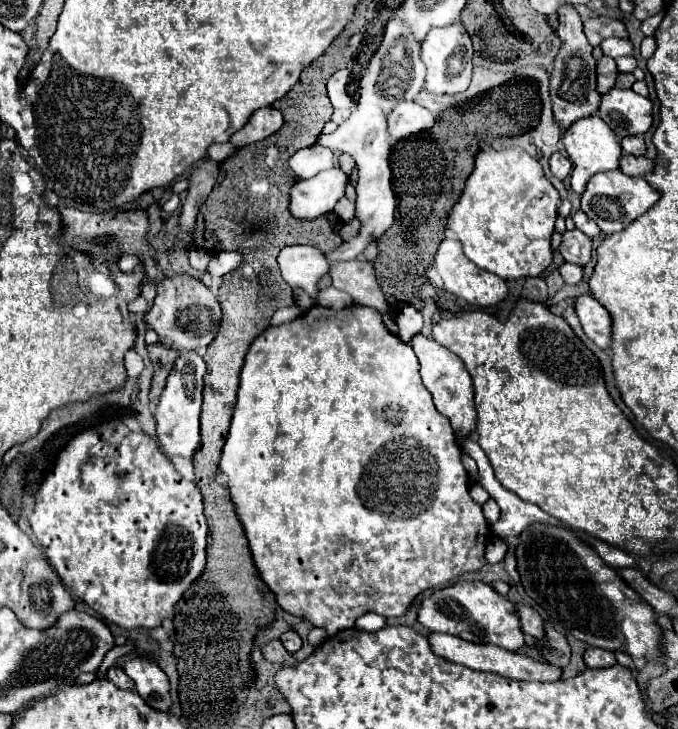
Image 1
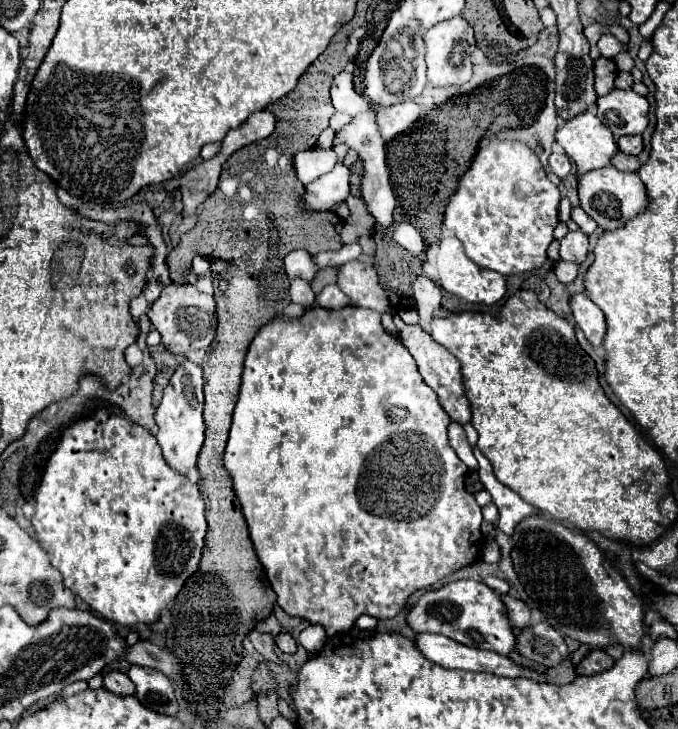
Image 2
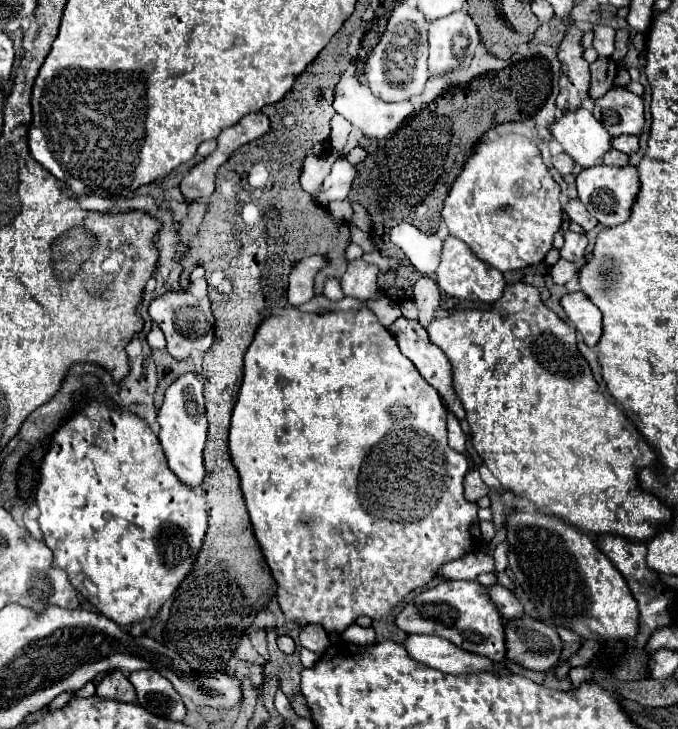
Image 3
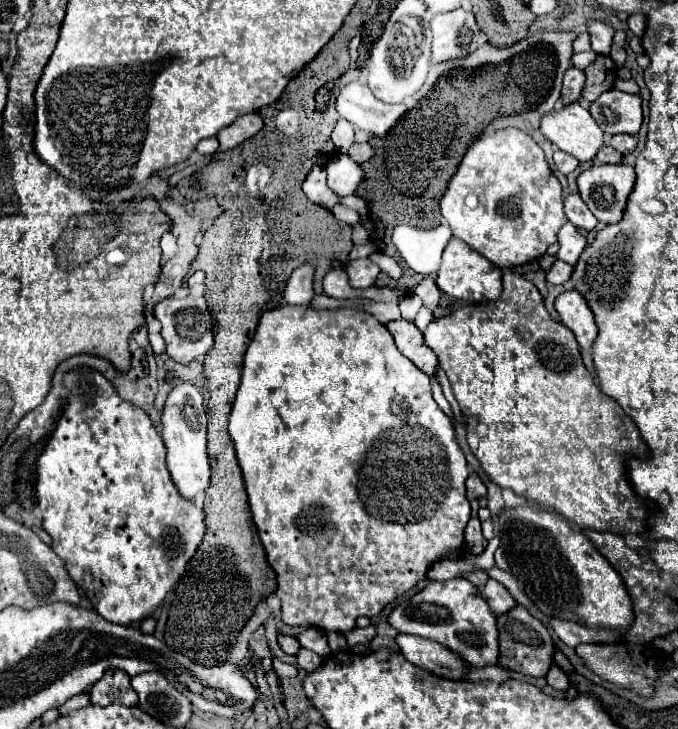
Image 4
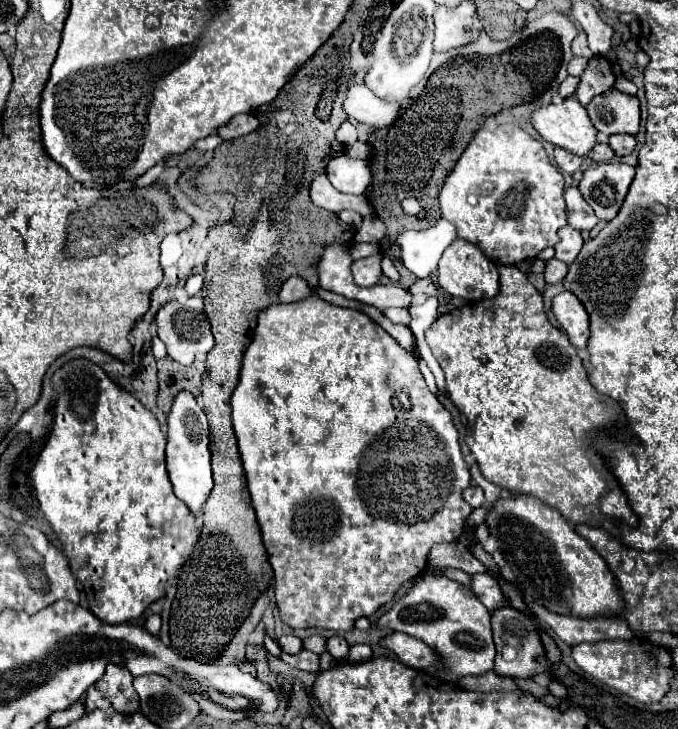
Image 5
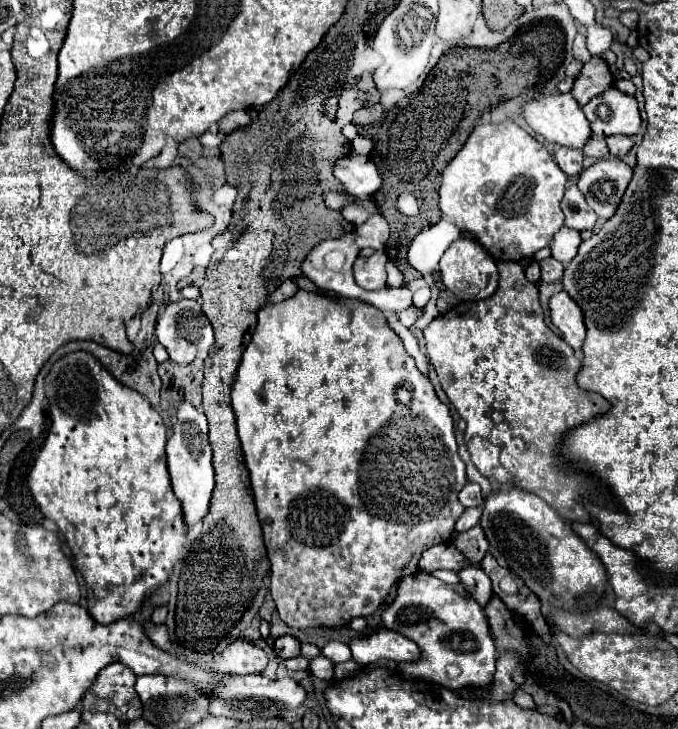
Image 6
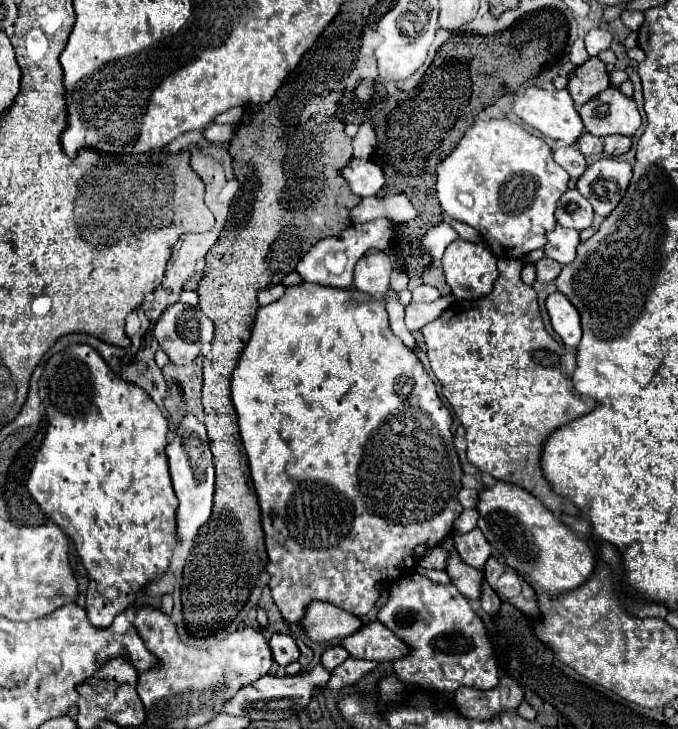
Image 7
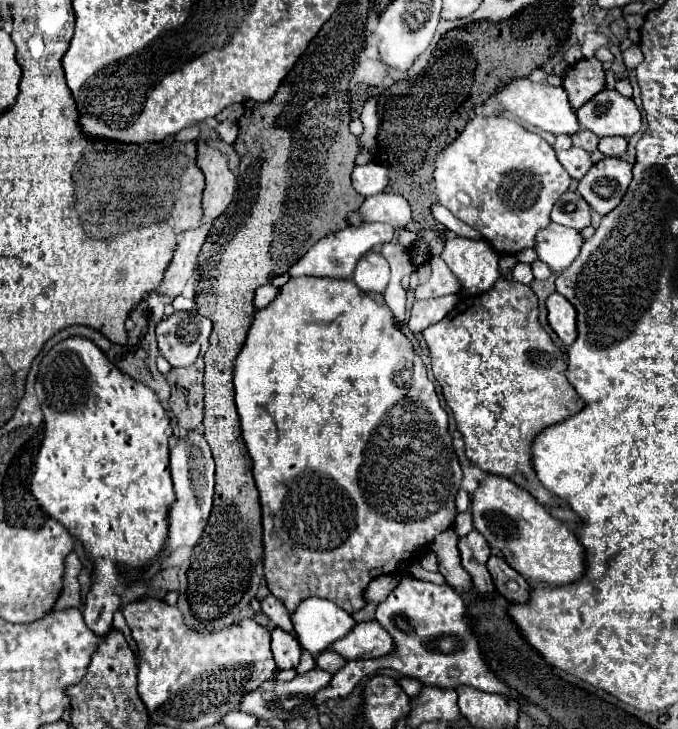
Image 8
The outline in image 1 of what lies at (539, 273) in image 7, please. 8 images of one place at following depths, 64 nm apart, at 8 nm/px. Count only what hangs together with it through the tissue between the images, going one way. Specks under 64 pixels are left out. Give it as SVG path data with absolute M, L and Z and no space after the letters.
M564 262L558 270L560 270L560 274L562 274L562 278L564 278L566 284L578 284L582 280L582 266Z

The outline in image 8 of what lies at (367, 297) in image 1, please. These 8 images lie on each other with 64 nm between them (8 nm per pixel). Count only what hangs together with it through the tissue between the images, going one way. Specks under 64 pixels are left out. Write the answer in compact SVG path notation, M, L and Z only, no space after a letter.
M370 250L358 260L352 278L356 286L364 292L384 292L390 280L390 266L378 250Z

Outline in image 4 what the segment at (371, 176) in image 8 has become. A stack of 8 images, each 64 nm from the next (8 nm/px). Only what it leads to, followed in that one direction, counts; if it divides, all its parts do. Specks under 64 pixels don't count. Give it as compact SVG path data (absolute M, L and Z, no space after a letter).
M338 154L336 158L332 158L326 170L328 170L328 186L340 196L354 194L364 180L364 170L348 154Z

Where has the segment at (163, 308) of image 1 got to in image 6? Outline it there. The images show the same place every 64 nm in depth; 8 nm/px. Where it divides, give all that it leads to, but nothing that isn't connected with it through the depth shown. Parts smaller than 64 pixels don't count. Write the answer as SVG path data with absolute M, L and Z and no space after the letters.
M178 300L178 302L170 302L166 306L166 310L158 316L156 338L168 350L170 360L174 360L176 364L190 364L196 358L198 348L202 346L202 342L206 344L206 350L214 344L214 328L212 328L210 320L206 318L206 314L202 312L198 302Z

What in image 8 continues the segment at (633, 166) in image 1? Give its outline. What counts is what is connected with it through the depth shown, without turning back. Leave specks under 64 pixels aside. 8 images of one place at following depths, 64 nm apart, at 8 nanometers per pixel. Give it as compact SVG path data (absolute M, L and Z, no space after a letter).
M578 130L572 136L572 144L578 148L584 148L586 152L594 152L598 148L598 136L590 130Z

